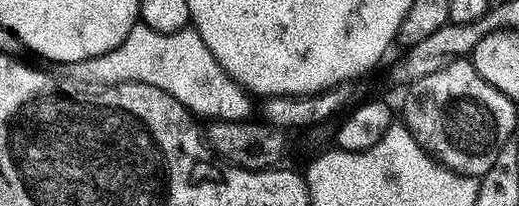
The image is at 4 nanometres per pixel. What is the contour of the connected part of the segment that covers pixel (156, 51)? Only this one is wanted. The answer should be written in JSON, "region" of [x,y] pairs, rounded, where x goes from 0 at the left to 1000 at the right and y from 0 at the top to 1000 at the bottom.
{"region":[[[268,107],[260,117],[247,165],[247,184],[239,184],[239,204],[231,204],[231,223],[224,223],[191,272],[154,296],[146,320],[146,350],[150,350],[152,369],[148,369],[148,383],[166,417],[210,417],[216,408],[283,408],[285,417],[301,417],[301,437],[316,437],[316,456],[331,456],[331,476],[339,476],[339,495],[347,495],[382,573],[405,563],[407,587],[470,583],[484,558],[484,451],[476,447],[464,408],[453,398],[428,335],[424,301],[416,301],[408,243],[401,243],[401,223],[393,223],[385,165],[372,146],[303,155],[287,136],[283,117]]]}

